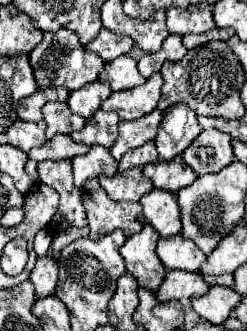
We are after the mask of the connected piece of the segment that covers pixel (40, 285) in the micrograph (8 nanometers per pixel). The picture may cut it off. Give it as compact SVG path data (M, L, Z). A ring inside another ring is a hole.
M39 257L29 281L35 285L35 295L39 299L53 295L57 287L57 263L51 257Z

